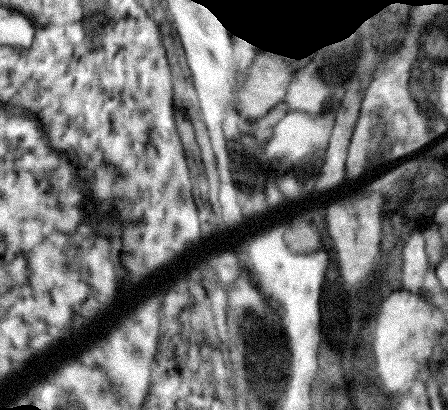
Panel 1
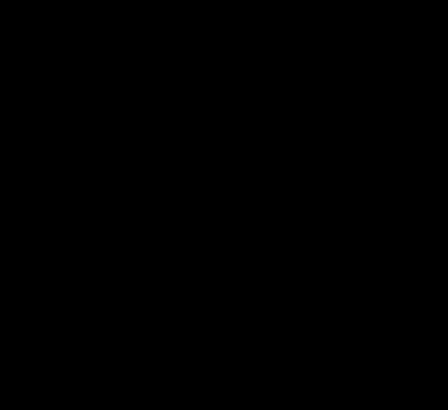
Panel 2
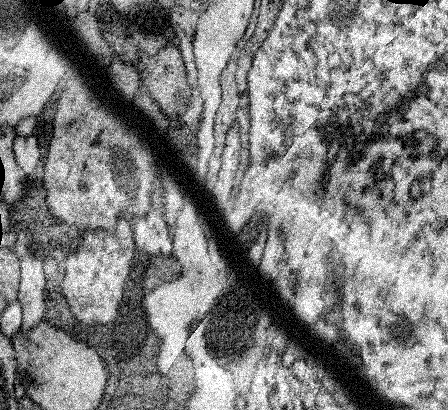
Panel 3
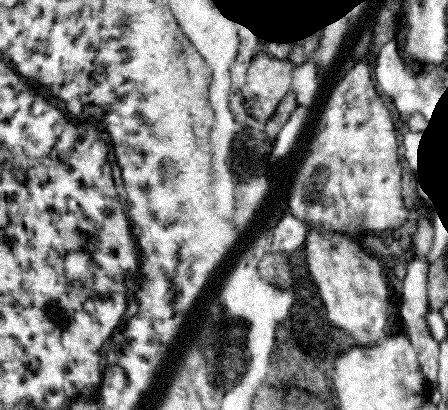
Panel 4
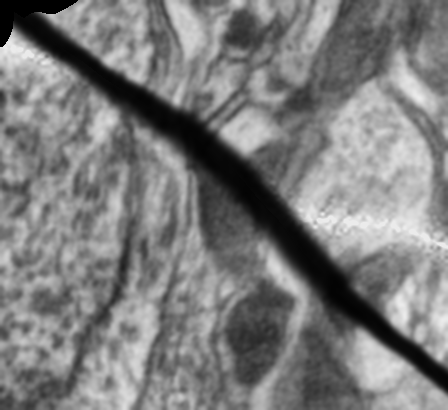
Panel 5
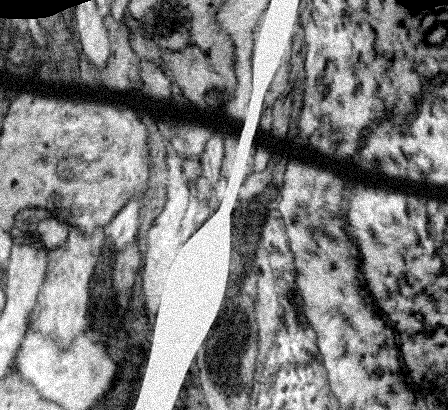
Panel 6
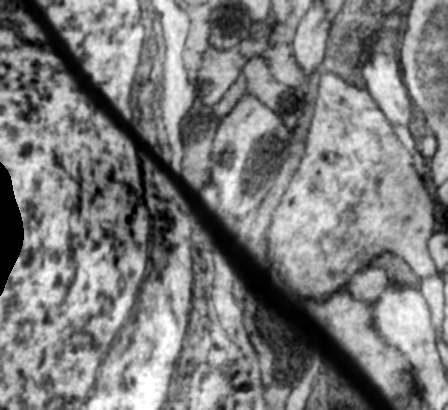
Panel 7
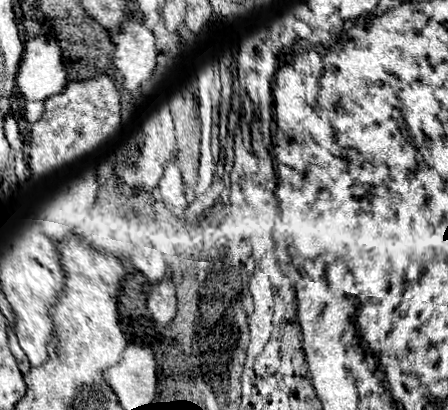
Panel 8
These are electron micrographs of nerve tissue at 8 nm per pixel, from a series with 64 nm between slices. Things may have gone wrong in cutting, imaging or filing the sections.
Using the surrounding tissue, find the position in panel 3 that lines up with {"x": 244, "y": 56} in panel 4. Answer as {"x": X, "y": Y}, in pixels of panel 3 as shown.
{"x": 191, "y": 55}

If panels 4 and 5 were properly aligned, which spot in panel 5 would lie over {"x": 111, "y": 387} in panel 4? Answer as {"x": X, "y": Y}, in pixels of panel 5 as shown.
{"x": 82, "y": 371}

